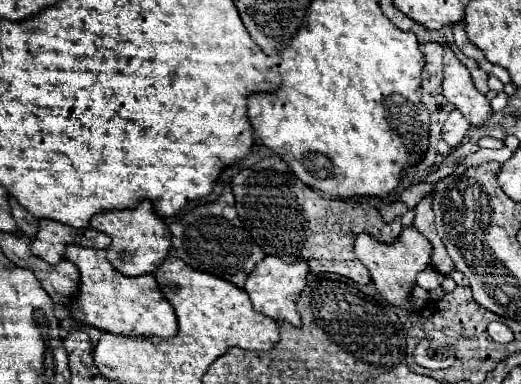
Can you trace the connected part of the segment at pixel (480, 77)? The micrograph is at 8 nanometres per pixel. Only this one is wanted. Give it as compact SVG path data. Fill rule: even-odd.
M462 55L462 57L458 57L468 69L470 69L470 73L472 73L472 79L474 79L474 85L476 85L476 89L480 91L480 93L486 93L488 91L488 83L486 83L486 79L488 79L488 75L476 65L476 61L474 59L466 59L466 55Z

